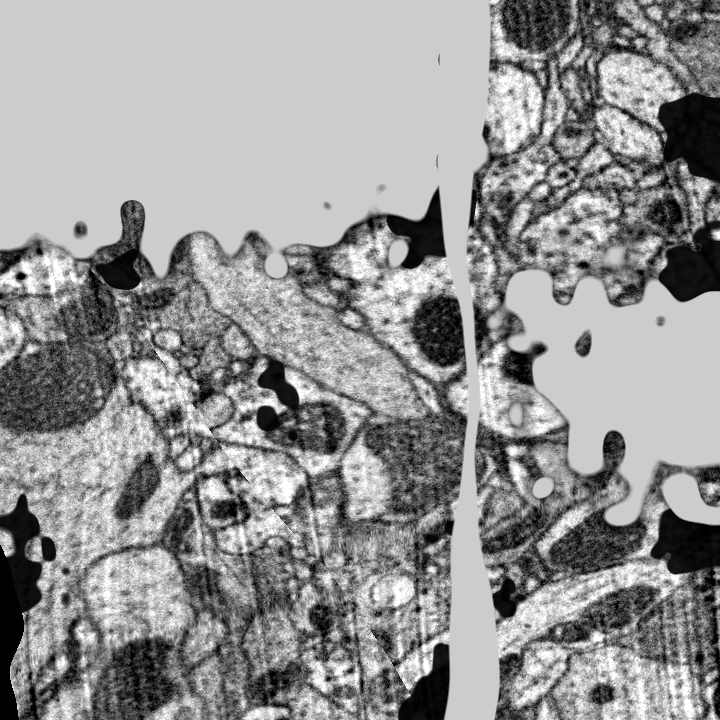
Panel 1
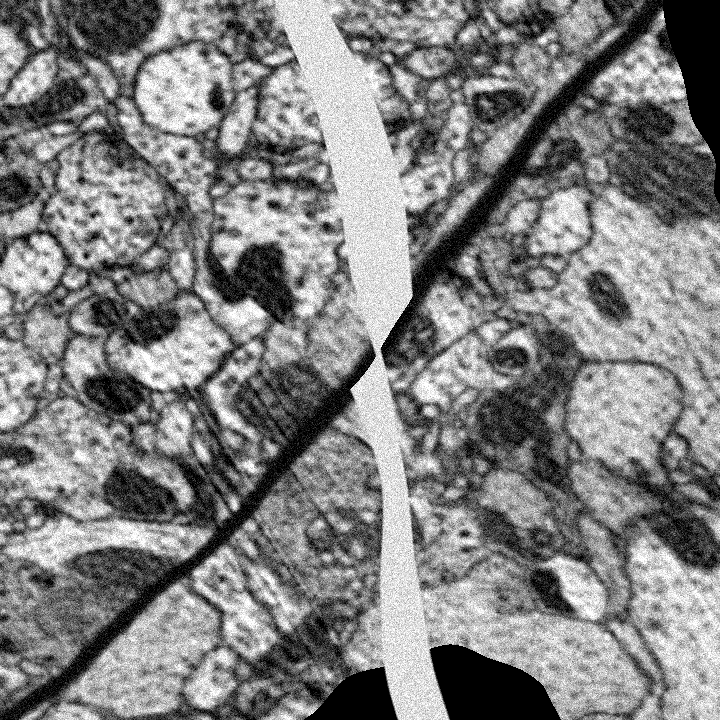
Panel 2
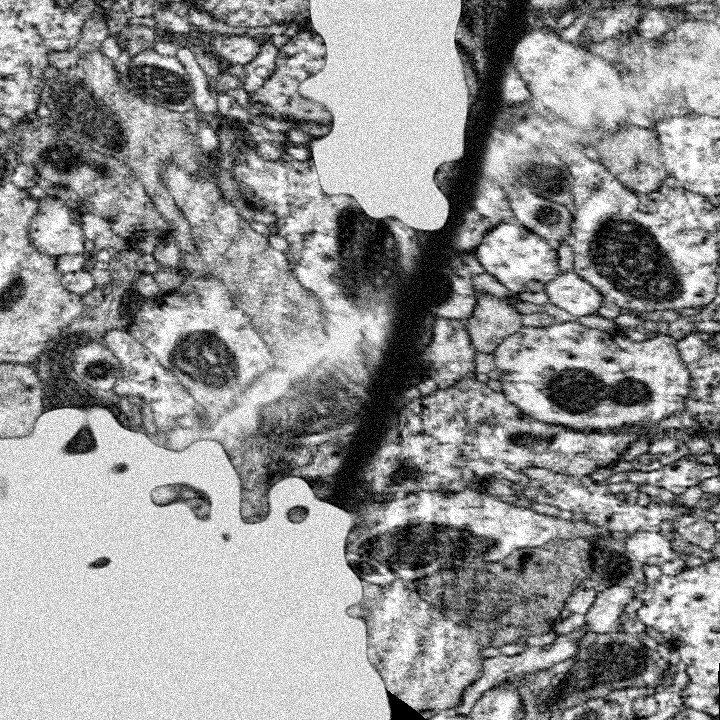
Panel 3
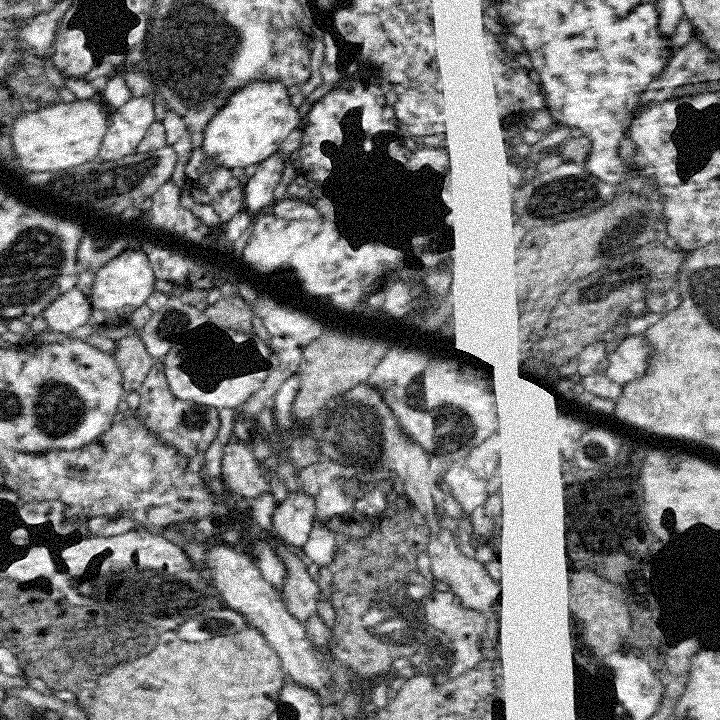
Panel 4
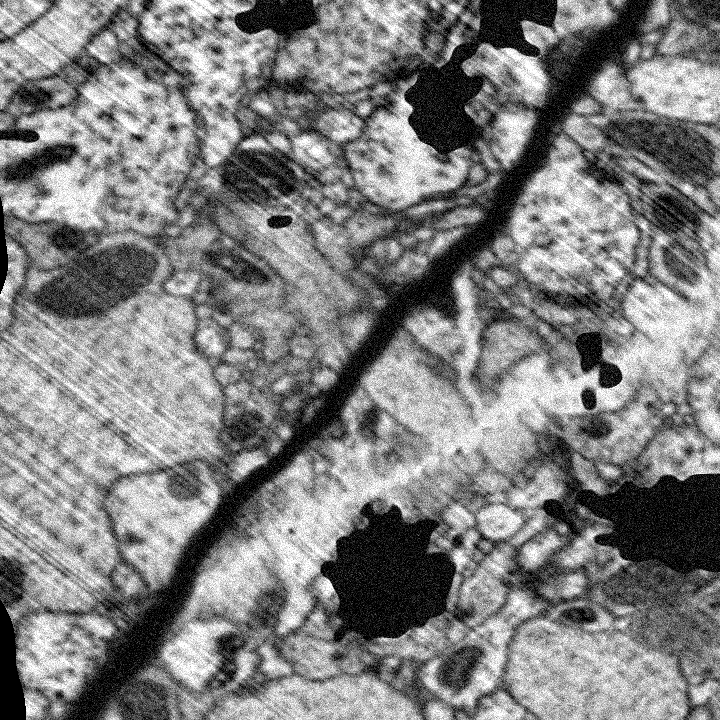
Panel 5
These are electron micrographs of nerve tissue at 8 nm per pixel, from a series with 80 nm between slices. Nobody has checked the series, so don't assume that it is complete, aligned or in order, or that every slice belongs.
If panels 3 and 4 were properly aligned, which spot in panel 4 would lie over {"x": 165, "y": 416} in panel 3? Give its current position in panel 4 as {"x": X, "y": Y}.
{"x": 472, "y": 491}

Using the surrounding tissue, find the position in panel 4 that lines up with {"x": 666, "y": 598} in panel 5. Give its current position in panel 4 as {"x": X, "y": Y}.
{"x": 117, "y": 608}

